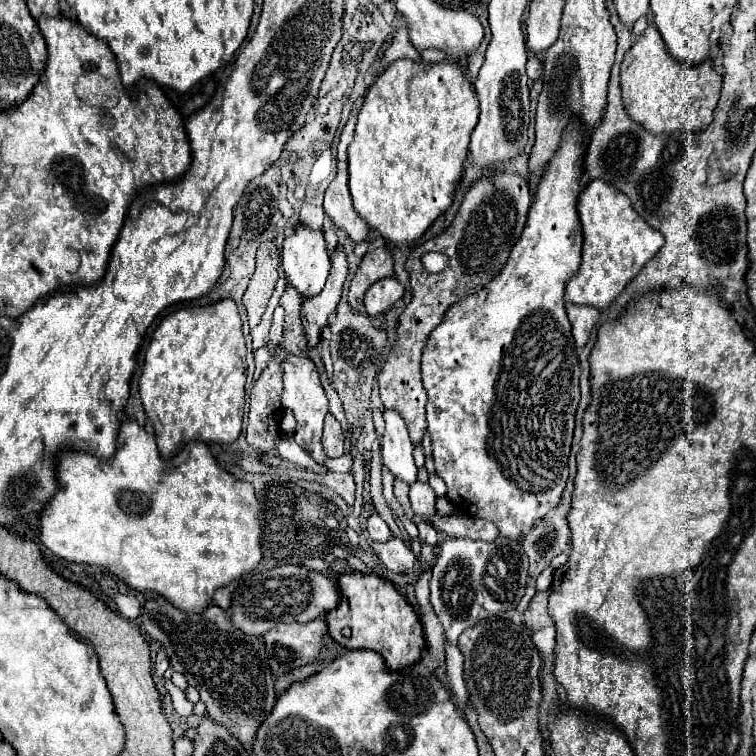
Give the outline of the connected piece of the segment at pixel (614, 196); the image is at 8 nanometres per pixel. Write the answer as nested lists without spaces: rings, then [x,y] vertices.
[[[603,180],[589,182],[579,194],[577,214],[583,228],[583,262],[579,272],[567,282],[565,300],[579,306],[593,306],[601,312],[655,258],[663,246],[663,236],[633,210],[627,196]]]

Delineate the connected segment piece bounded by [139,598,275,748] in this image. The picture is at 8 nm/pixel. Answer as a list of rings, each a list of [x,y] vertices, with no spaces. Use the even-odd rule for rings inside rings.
[[[155,598],[141,608],[139,622],[173,656],[175,672],[181,672],[189,686],[197,688],[209,716],[223,724],[245,748],[251,748],[257,726],[275,704],[273,674],[263,638],[245,636],[245,632],[233,626],[229,614],[215,604],[207,606],[203,616],[197,616],[175,608],[165,598]]]

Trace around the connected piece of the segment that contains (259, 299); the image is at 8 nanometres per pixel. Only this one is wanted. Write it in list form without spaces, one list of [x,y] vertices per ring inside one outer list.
[[[263,242],[257,250],[257,270],[249,282],[249,288],[243,294],[243,306],[249,316],[249,328],[255,328],[265,312],[265,306],[275,290],[279,250],[273,242]]]

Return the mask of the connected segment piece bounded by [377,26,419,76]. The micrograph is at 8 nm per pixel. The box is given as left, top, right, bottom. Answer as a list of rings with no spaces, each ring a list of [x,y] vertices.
[[[401,26],[399,30],[395,30],[393,34],[393,40],[391,44],[387,46],[387,50],[383,52],[383,58],[381,58],[381,66],[377,70],[377,76],[389,68],[389,64],[393,64],[395,60],[403,60],[403,58],[409,58],[413,62],[419,62],[419,52],[413,48],[411,40],[409,40],[409,32],[407,32],[407,26]]]

